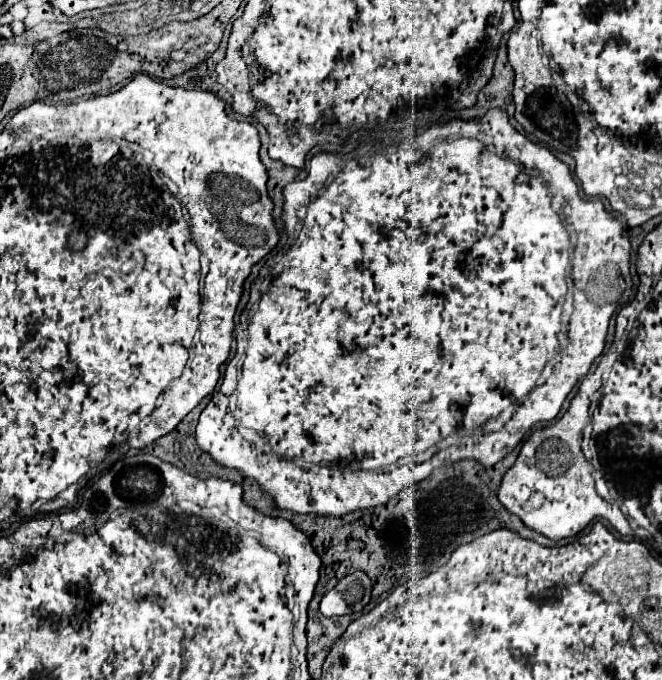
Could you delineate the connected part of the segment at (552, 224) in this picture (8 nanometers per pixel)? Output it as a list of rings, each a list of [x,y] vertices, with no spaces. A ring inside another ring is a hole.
[[[502,109],[488,111],[482,119],[478,119],[478,127],[482,129],[484,137],[488,137],[486,143],[492,145],[502,155],[506,155],[508,159],[500,159],[496,153],[488,151],[476,139],[456,139],[452,143],[440,143],[440,145],[432,147],[428,153],[394,151],[392,155],[380,153],[380,155],[372,155],[368,159],[352,159],[340,171],[340,175],[326,187],[328,177],[330,179],[334,177],[332,173],[336,169],[334,165],[338,163],[338,157],[330,155],[330,153],[318,153],[312,157],[308,177],[304,181],[294,181],[284,189],[284,199],[286,199],[284,221],[286,221],[286,229],[292,233],[298,225],[298,215],[296,215],[298,209],[308,205],[316,197],[316,193],[324,187],[320,191],[318,199],[308,205],[308,215],[304,219],[298,239],[282,255],[282,259],[272,267],[270,275],[274,279],[272,279],[270,287],[264,289],[262,299],[260,299],[260,309],[254,313],[252,323],[250,323],[250,316],[240,317],[240,325],[235,330],[236,354],[234,359],[226,365],[224,381],[222,381],[220,389],[212,395],[206,409],[202,411],[198,427],[196,427],[196,441],[198,441],[200,449],[206,451],[216,463],[226,465],[226,467],[234,467],[234,469],[242,471],[246,477],[256,479],[260,483],[262,491],[266,491],[268,495],[274,497],[278,509],[288,509],[292,513],[318,513],[318,515],[342,517],[342,515],[352,513],[356,509],[370,509],[376,505],[384,505],[388,499],[392,499],[398,491],[402,491],[410,483],[422,481],[434,469],[452,465],[460,459],[474,459],[482,465],[494,465],[500,459],[504,459],[530,433],[530,429],[534,427],[532,423],[536,423],[538,405],[554,405],[554,397],[556,399],[562,397],[566,401],[568,393],[582,379],[580,373],[584,371],[584,375],[586,375],[590,371],[590,365],[594,363],[594,359],[602,353],[610,317],[618,309],[622,291],[630,291],[630,287],[632,287],[630,241],[624,235],[620,221],[604,209],[604,203],[600,199],[580,199],[568,165],[558,161],[554,157],[554,153],[550,153],[550,149],[536,145],[528,137],[518,133],[510,125],[508,115]],[[510,159],[520,163],[526,171],[540,175],[546,181],[546,185],[542,179],[522,173],[520,165],[512,163]],[[550,201],[552,201],[556,213],[560,215],[560,219],[564,217],[564,221],[568,225],[572,225],[572,229],[576,233],[572,267],[570,267],[570,259],[568,259],[570,233],[568,233],[566,225],[560,223],[558,215],[552,211]],[[566,271],[568,271],[568,279],[572,279],[572,285],[574,285],[574,289],[572,289],[574,311],[568,296]],[[567,325],[568,345],[558,349],[558,331],[562,331]],[[558,355],[560,355],[560,361],[554,365],[548,381],[544,385],[536,387],[536,379],[540,377],[544,365]],[[508,407],[516,407],[512,419],[498,433],[484,433],[488,423],[494,421]],[[251,429],[258,433],[256,437],[251,437],[246,433],[252,431]],[[258,437],[262,439],[262,443],[266,443],[270,453],[266,453],[266,447],[260,447]],[[322,463],[330,463],[330,465],[340,463],[340,467],[330,467],[330,465],[322,465]]]

